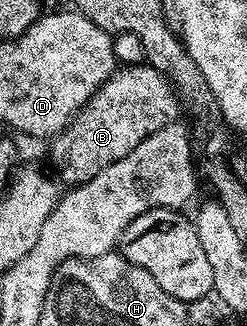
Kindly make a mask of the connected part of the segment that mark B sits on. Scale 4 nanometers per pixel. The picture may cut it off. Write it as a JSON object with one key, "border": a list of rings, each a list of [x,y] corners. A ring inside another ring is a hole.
{"border":[[[134,65],[123,66],[126,67],[123,71],[122,68],[115,70],[49,144],[50,159],[58,166],[63,184],[87,183],[100,169],[108,169],[120,157],[128,157],[140,141],[179,118],[180,100],[172,84],[155,67],[130,66]]]}

